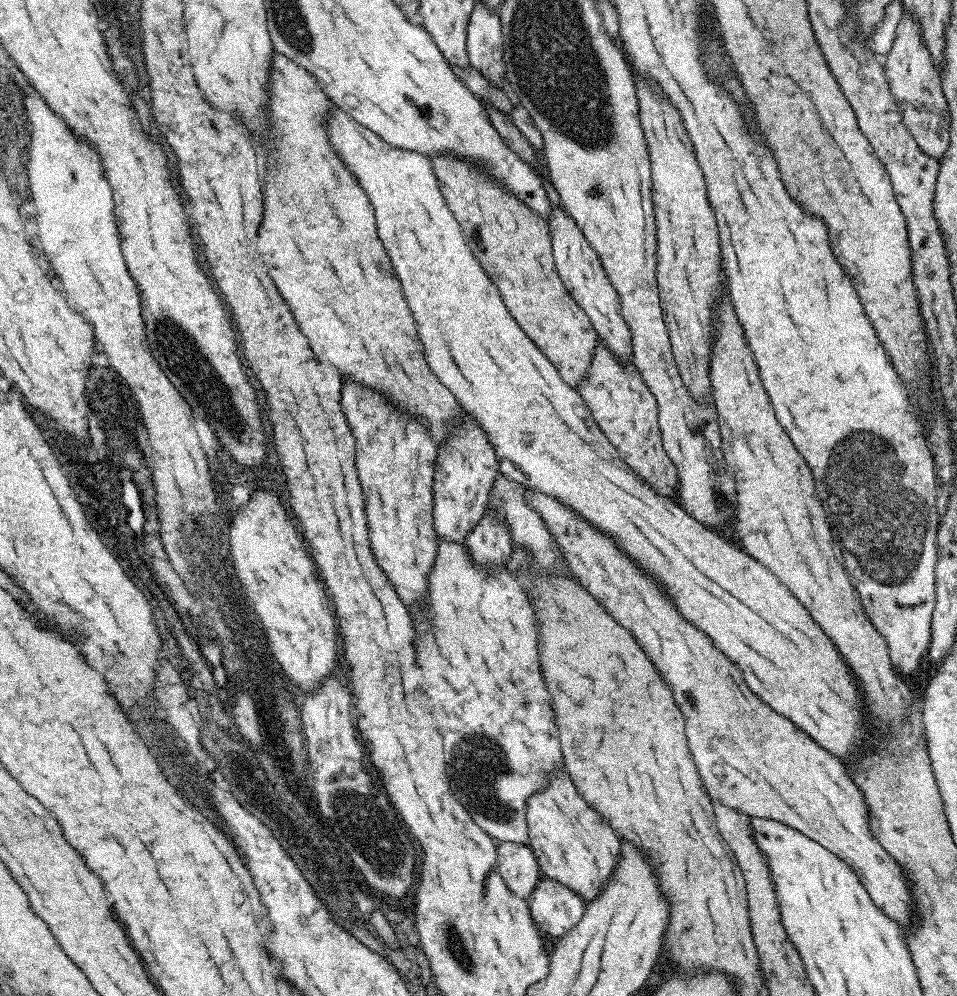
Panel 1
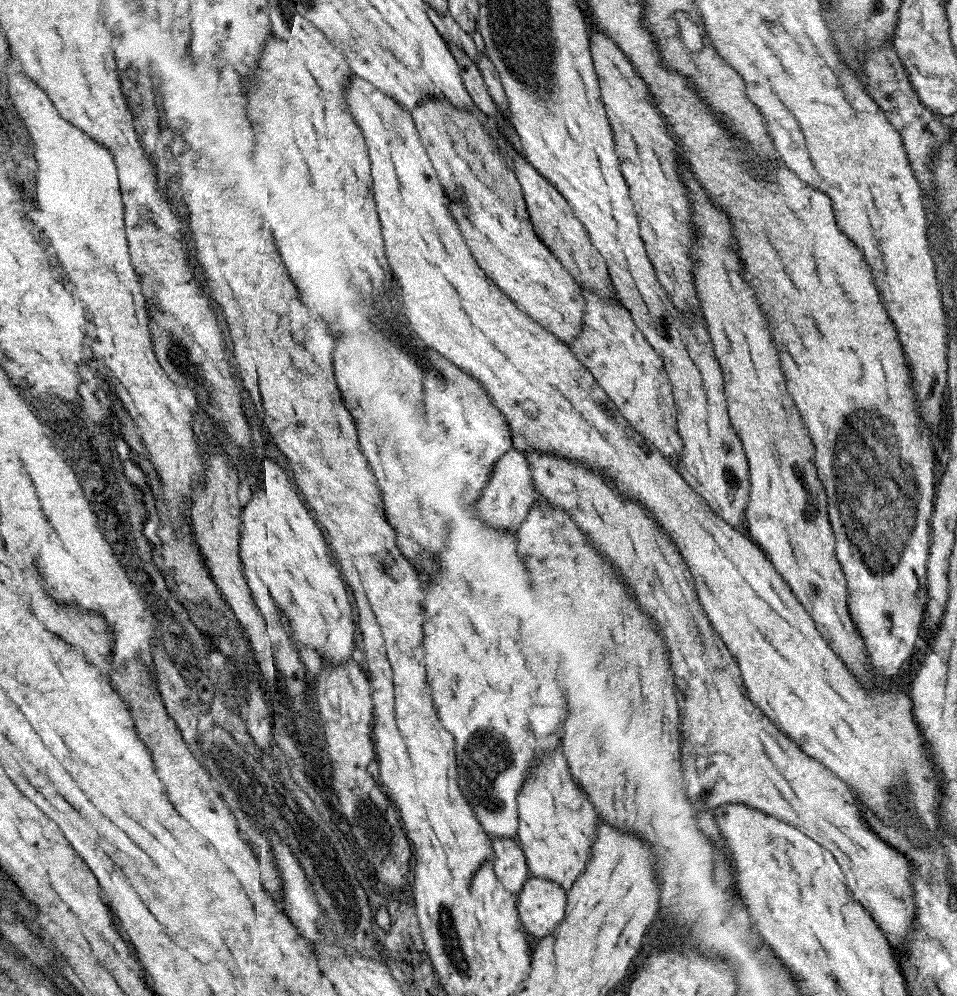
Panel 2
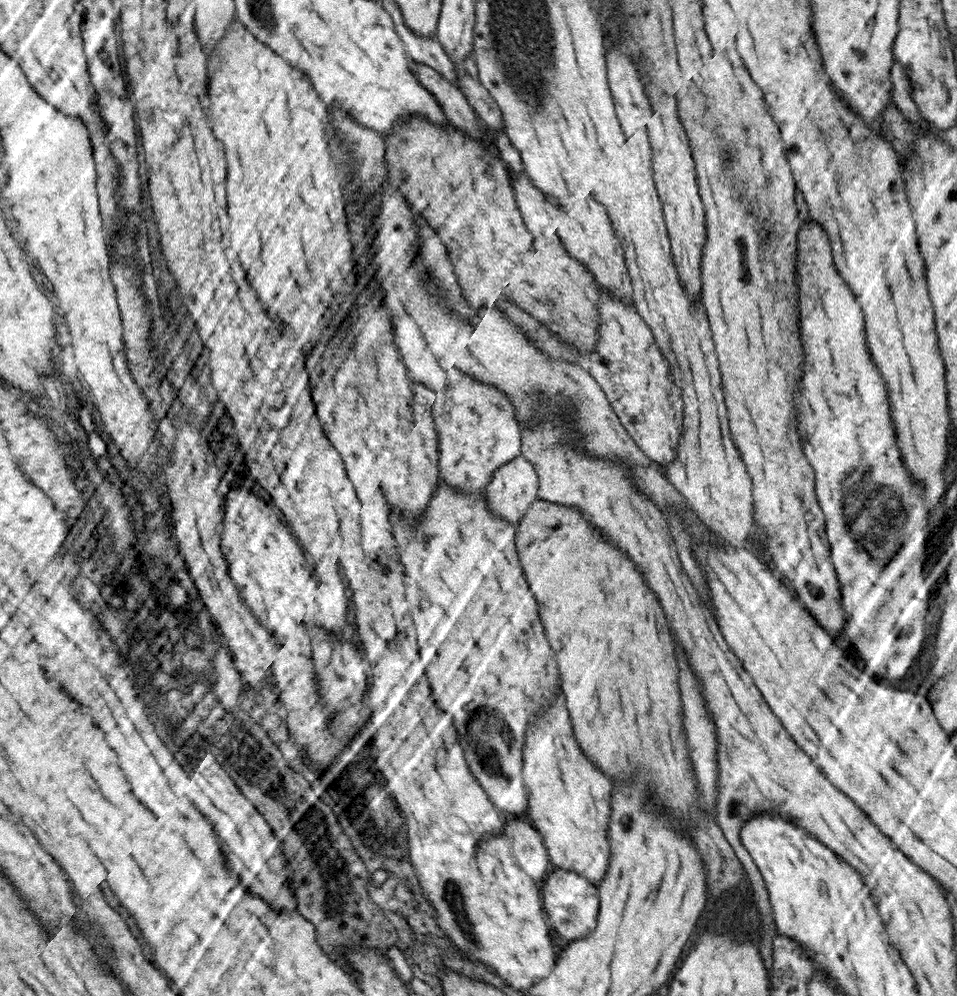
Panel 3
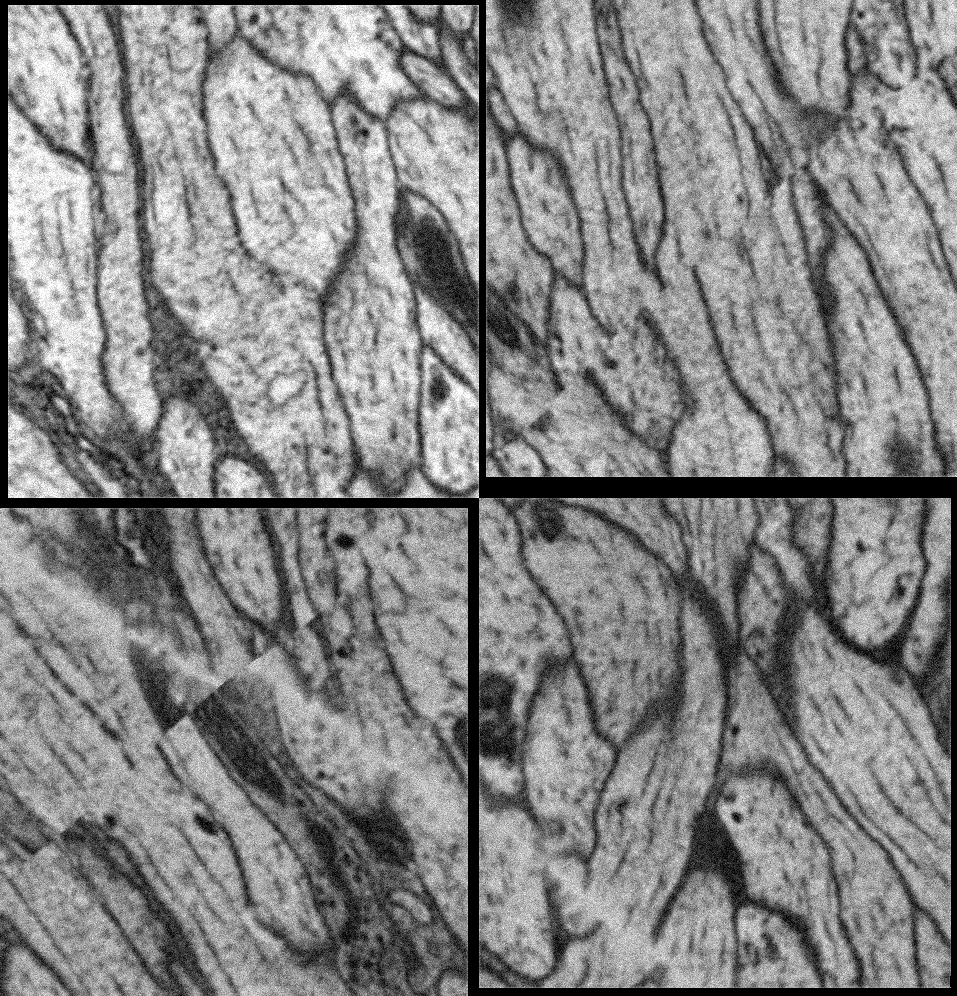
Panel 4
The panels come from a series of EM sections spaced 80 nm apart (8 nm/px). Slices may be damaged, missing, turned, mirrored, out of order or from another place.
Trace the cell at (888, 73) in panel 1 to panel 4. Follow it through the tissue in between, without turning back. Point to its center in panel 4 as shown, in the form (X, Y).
(876, 11)

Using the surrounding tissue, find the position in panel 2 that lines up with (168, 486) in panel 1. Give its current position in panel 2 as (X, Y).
(176, 492)

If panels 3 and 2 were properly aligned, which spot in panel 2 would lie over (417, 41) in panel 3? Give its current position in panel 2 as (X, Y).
(434, 3)

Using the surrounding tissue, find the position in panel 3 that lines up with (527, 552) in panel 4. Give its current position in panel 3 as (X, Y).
(521, 554)

